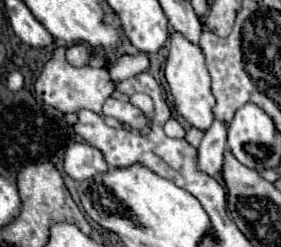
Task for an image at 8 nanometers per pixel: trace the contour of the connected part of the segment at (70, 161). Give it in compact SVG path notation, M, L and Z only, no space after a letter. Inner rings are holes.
M71 144L65 150L65 172L77 182L93 178L95 174L103 174L107 170L109 164L105 162L103 152L91 144Z

